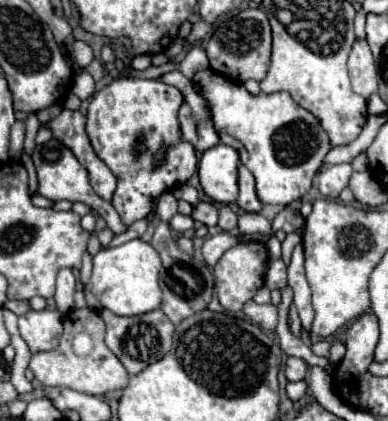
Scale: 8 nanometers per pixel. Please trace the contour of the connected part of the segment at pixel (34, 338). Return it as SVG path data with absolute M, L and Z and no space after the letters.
M28 311L18 319L20 335L28 343L30 353L52 351L62 335L62 315L58 311Z

